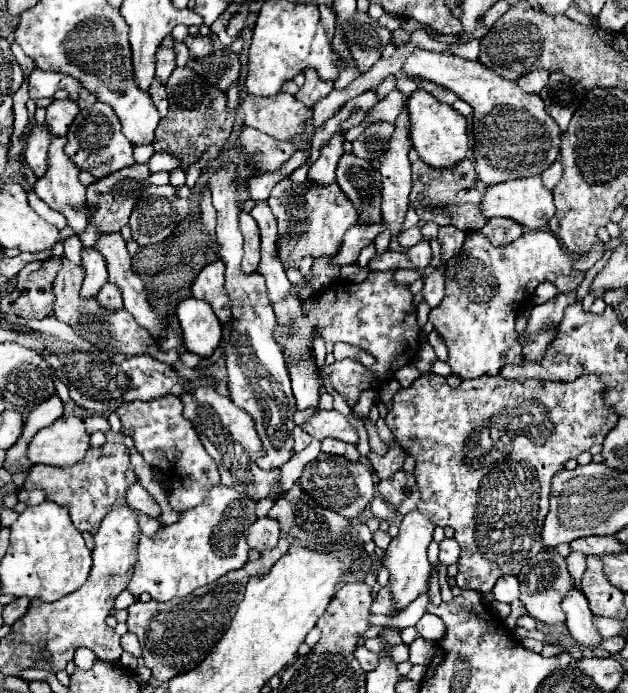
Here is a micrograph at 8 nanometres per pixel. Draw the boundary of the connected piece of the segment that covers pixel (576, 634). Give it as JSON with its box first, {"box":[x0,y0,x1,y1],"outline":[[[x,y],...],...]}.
{"box":[562,585,602,647],"outline":[[[574,585],[568,591],[568,595],[562,599],[562,609],[566,613],[566,627],[580,645],[598,647],[602,643],[602,637],[594,629],[593,613],[578,585]]]}

